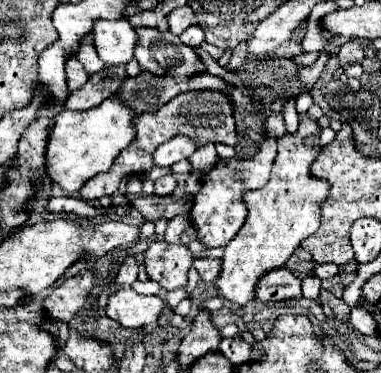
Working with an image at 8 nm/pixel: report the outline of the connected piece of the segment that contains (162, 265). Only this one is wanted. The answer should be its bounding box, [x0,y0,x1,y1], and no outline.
[146,242,194,290]

